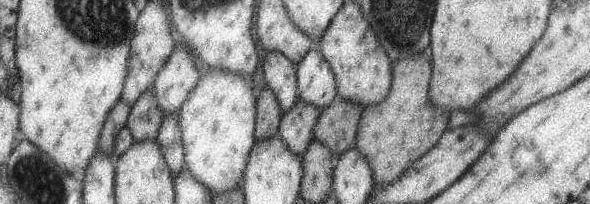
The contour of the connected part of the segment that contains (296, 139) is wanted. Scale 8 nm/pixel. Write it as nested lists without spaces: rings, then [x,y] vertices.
[[[299,98],[280,120],[279,136],[298,155],[303,156],[314,139],[314,126],[322,110]]]

